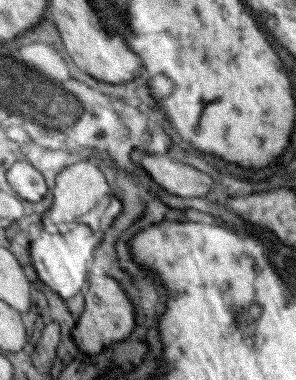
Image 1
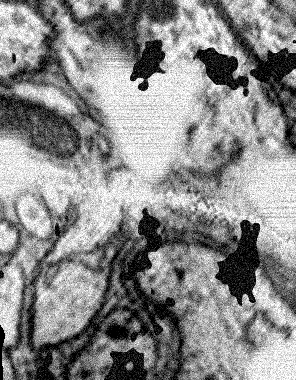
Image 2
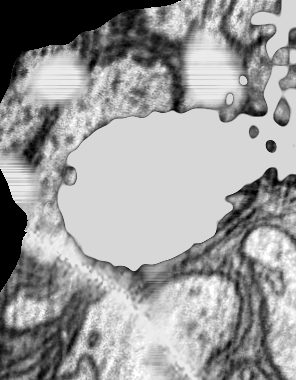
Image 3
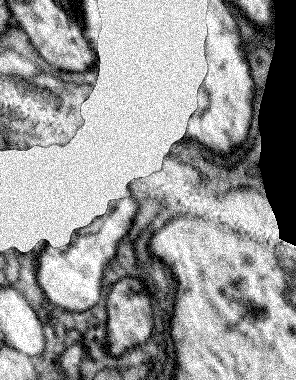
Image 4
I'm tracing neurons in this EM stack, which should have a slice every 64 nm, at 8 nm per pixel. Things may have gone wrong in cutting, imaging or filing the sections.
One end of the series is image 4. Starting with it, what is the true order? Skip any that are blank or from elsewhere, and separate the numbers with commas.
4, 1, 2, 3

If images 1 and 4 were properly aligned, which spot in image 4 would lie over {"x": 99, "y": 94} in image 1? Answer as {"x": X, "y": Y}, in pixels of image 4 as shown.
{"x": 73, "y": 88}

